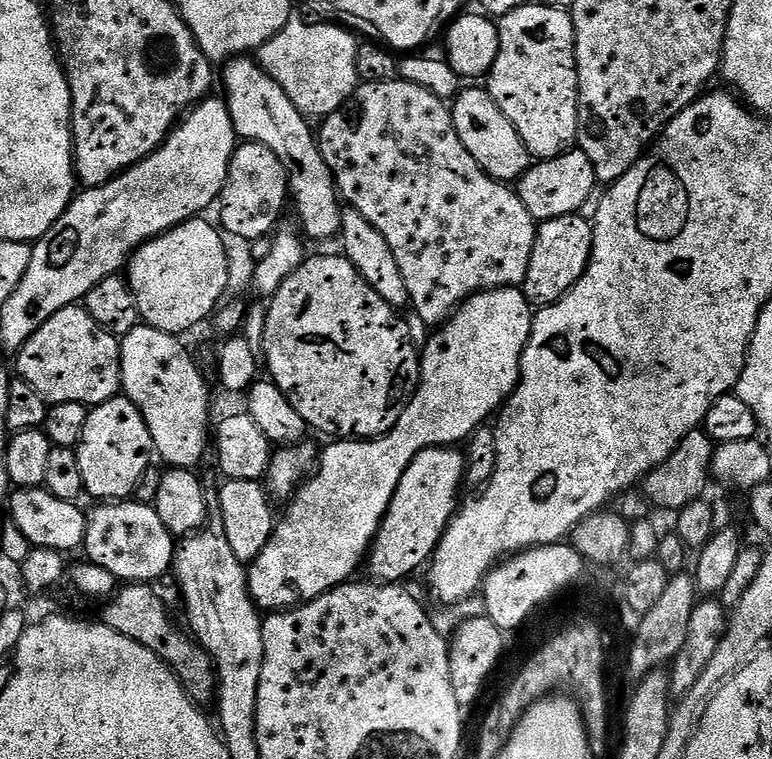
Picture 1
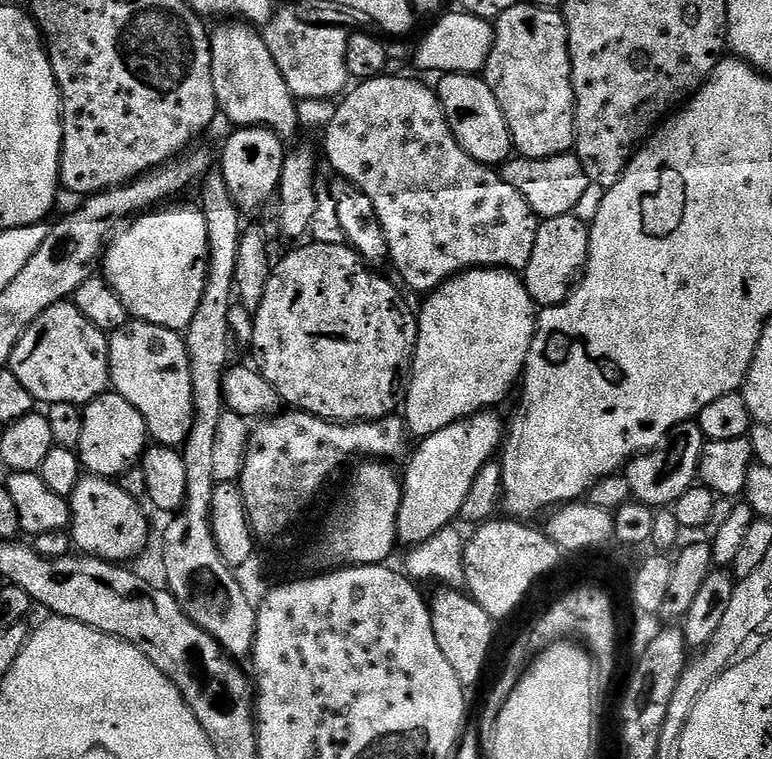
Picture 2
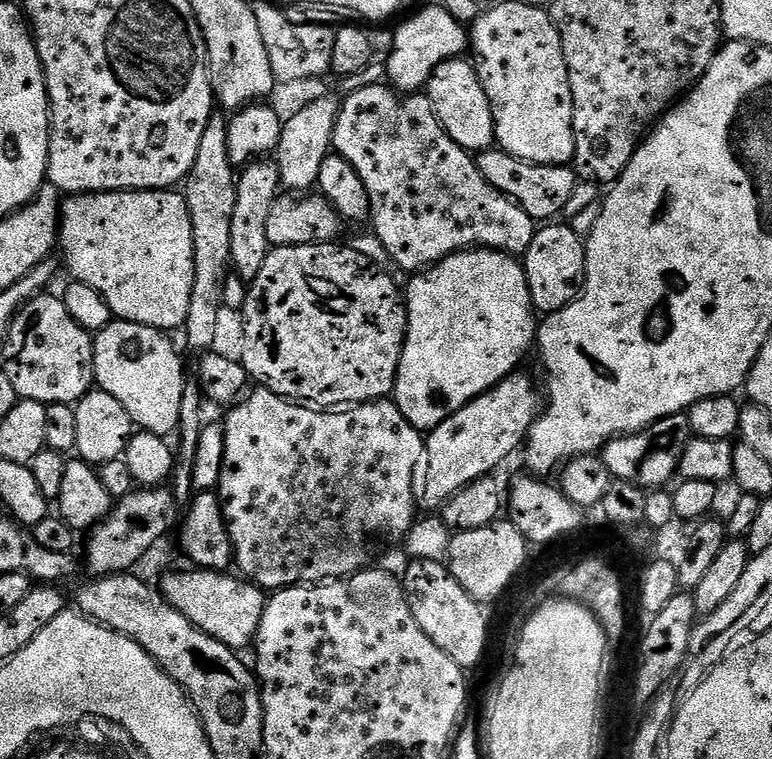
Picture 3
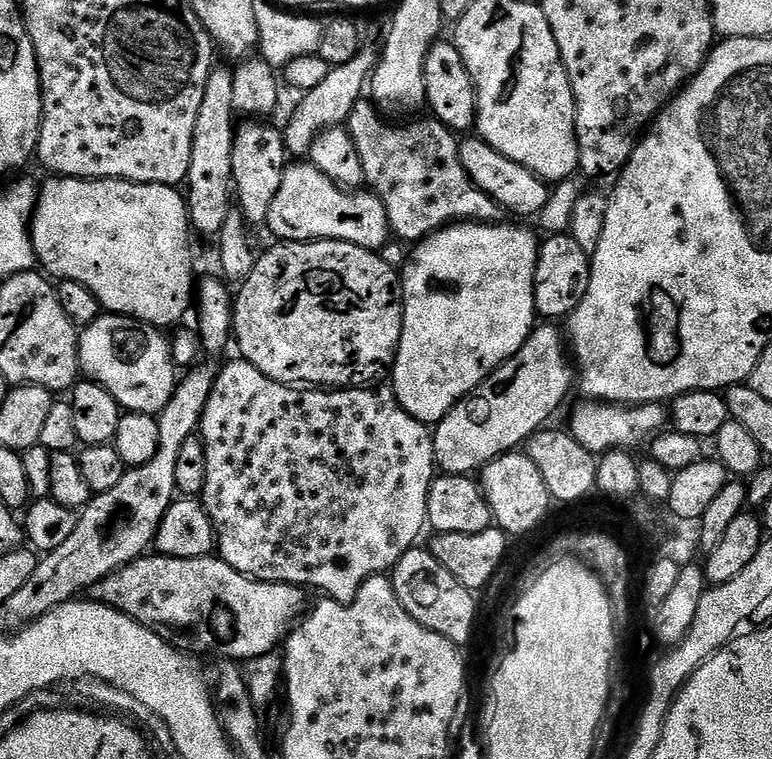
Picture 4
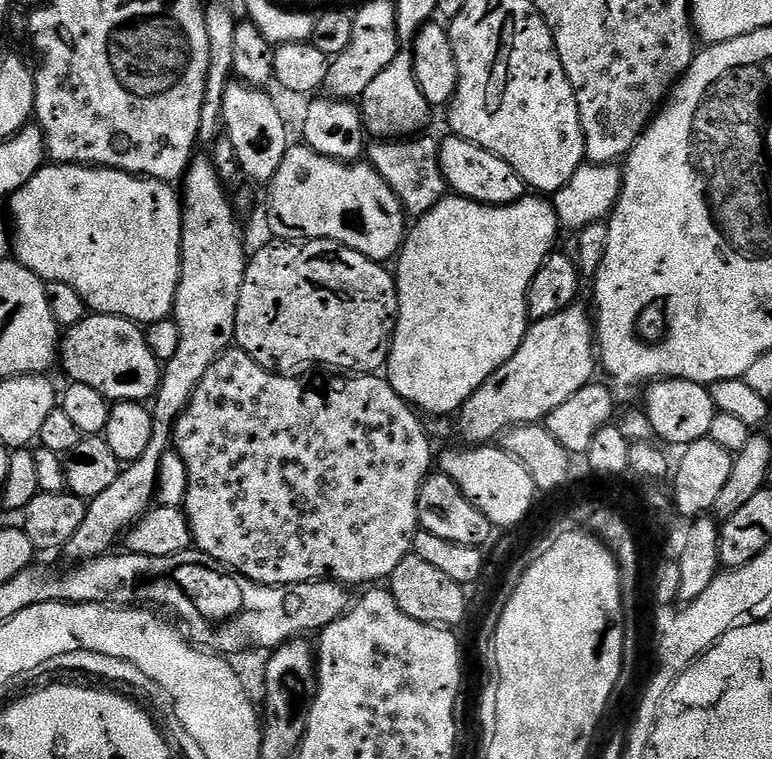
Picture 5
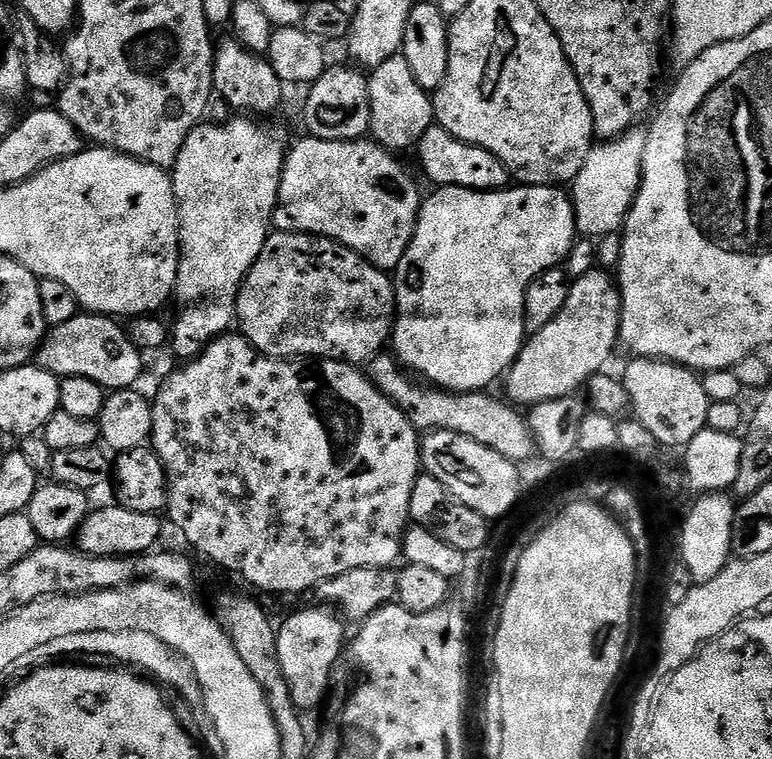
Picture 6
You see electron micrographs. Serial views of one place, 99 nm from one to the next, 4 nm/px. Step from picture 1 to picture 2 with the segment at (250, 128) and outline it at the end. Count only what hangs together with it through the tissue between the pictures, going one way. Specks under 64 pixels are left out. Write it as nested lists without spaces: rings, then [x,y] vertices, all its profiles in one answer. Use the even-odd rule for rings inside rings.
[[[220,22],[210,32],[212,41],[212,81],[216,95],[216,107],[221,117],[232,123],[236,128],[268,128],[281,138],[289,138],[296,132],[300,124],[300,116],[296,113],[298,100],[287,88],[287,84],[278,66],[271,58],[263,35],[247,22]]]

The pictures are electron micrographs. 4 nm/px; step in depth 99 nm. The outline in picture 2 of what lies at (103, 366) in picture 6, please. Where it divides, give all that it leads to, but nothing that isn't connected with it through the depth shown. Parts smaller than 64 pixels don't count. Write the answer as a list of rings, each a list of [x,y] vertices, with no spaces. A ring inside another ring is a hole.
[[[132,320],[108,336],[108,379],[111,387],[142,414],[148,435],[157,445],[179,449],[192,425],[192,387],[183,335],[145,320]]]

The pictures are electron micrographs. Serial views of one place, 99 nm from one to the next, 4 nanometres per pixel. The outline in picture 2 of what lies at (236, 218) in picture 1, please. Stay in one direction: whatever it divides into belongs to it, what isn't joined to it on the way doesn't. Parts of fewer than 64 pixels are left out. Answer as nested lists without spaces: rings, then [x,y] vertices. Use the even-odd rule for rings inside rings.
[[[236,128],[228,136],[220,156],[218,152],[218,170],[226,182],[226,190],[241,213],[256,212],[268,199],[277,195],[282,178],[282,166],[286,155],[285,141],[268,128]]]

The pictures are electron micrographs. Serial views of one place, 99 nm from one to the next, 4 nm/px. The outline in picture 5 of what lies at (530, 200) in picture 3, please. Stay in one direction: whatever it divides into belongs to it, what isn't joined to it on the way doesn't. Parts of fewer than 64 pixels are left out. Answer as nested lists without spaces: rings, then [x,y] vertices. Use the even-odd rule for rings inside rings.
[[[445,136],[445,140],[439,141],[440,165],[449,189],[455,195],[465,196],[479,204],[513,204],[524,197],[526,185],[522,174],[518,174],[518,170],[514,170],[510,162],[505,162],[498,158],[498,154],[490,154],[490,150],[461,136]]]

